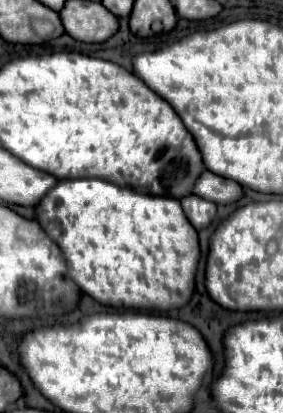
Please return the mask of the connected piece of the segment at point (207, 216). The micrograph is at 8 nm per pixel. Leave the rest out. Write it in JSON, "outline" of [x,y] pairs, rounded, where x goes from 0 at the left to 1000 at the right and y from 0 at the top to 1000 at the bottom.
{"outline":[[[654,475],[654,479],[640,479],[640,504],[647,504],[654,523],[668,528],[668,538],[696,557],[724,552],[753,533],[760,508],[767,508],[767,499],[753,489],[717,484],[703,475]]]}

